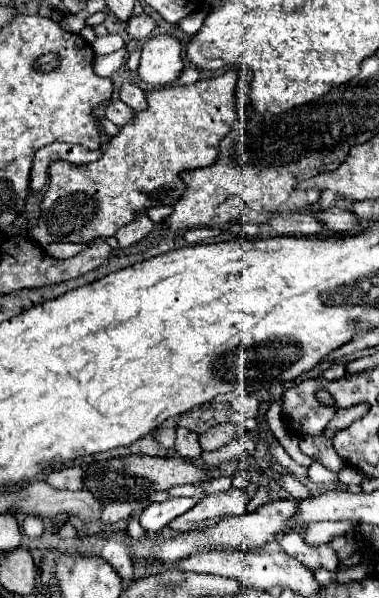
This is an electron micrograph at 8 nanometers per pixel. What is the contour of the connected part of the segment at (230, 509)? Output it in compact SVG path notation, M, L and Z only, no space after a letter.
M230 489L226 493L204 497L190 511L182 513L174 521L170 521L170 529L178 533L186 533L196 529L196 525L208 523L208 519L224 519L230 515L242 515L248 507L248 493L242 489Z

